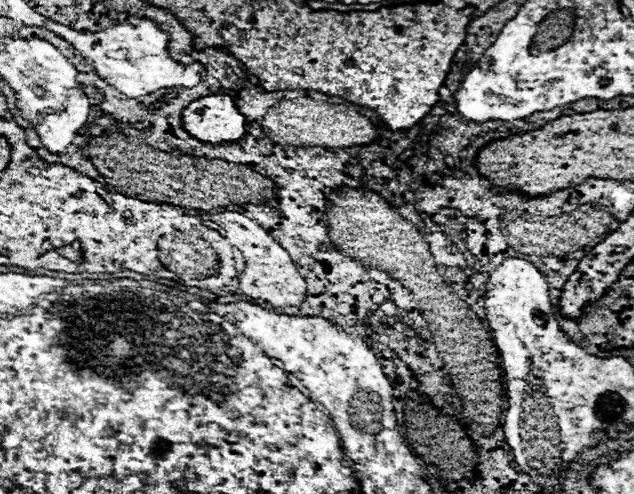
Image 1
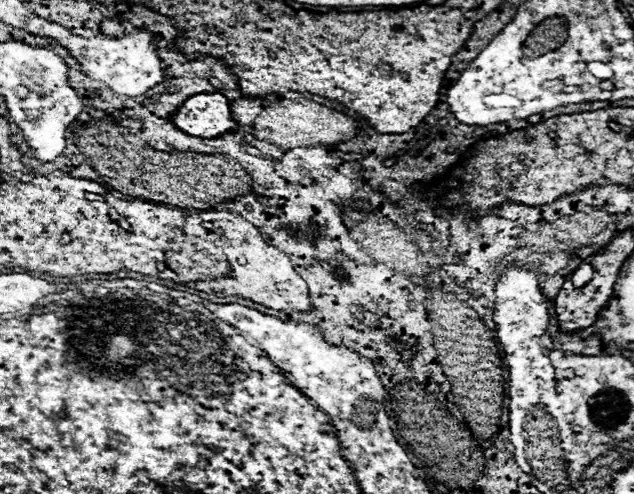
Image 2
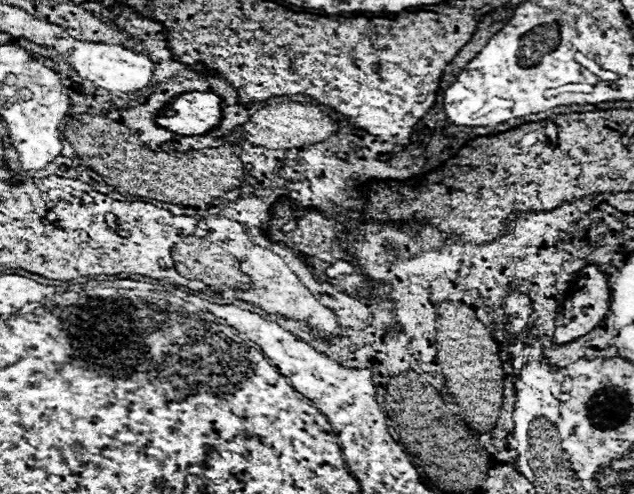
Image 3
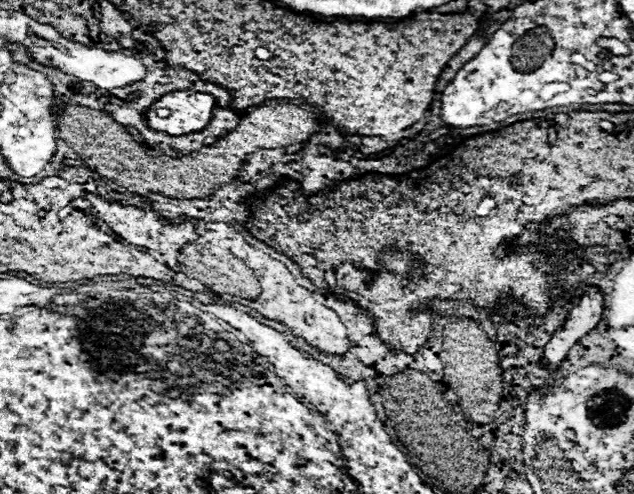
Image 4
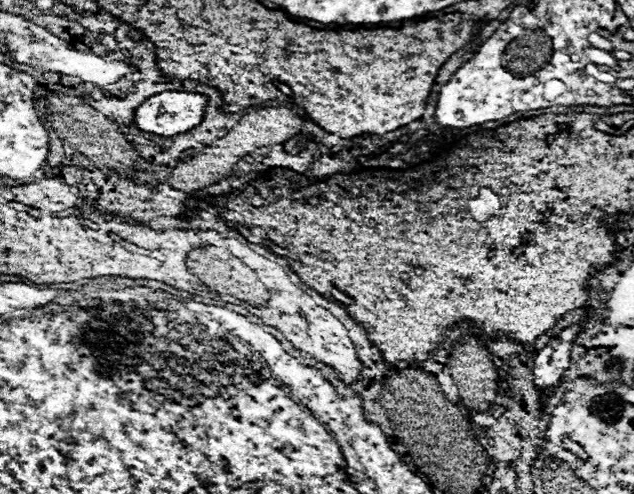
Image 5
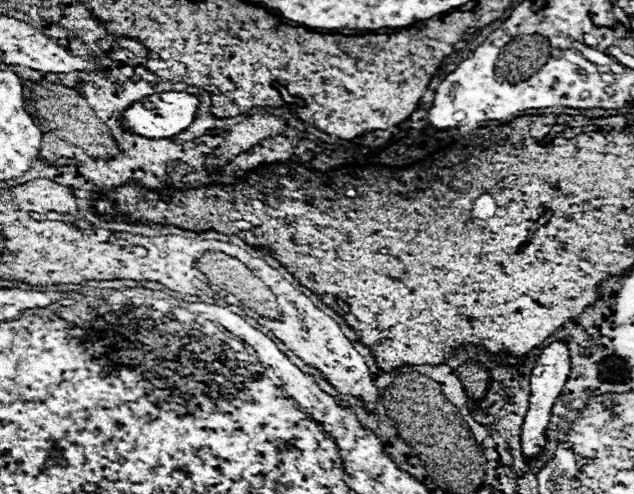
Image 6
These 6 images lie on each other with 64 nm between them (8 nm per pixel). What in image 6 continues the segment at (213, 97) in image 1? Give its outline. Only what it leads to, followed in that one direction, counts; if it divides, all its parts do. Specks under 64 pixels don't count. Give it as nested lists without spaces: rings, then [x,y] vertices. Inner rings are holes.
[[[160,92],[160,94],[152,94],[142,98],[140,102],[134,102],[132,106],[128,106],[122,116],[122,128],[126,132],[132,132],[136,136],[144,136],[144,138],[168,138],[174,136],[182,130],[186,130],[192,120],[196,118],[196,110],[198,110],[198,98],[186,92]]]

